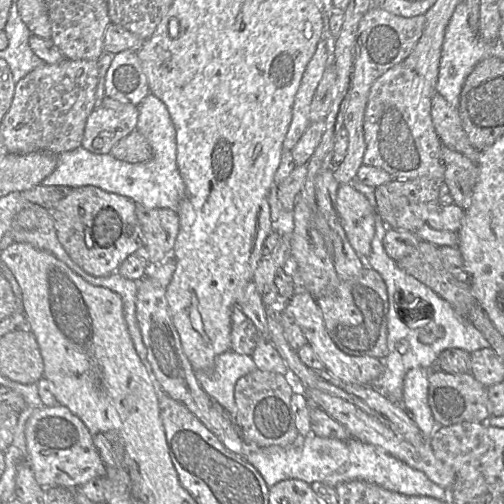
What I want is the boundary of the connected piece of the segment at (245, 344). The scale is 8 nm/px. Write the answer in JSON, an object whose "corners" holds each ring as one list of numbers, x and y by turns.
{"corners":[[237,307,231,311,230,350,245,355,252,355,257,344,264,339,253,322]]}

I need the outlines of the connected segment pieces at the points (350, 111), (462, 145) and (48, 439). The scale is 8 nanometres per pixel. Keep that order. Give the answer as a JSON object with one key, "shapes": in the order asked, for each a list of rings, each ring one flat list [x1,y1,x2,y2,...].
{"shapes":[[[373,4,359,22,354,66,348,90,349,100,343,126,348,132,349,144,345,158,334,166,334,177,340,185,352,182,358,169,363,165,366,150,363,123,371,86,377,78,411,54,422,35,425,21,424,14,406,18]],[[435,94,432,98,431,118,435,131,444,146,477,163,480,151,470,143,457,107,449,104,441,95]],[[60,404,33,411,25,425,28,464,44,490,53,487,78,489,94,478,104,478,105,465,83,422]]]}

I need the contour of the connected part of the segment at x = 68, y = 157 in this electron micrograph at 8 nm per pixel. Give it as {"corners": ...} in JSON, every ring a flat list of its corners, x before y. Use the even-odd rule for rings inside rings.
{"corners":[[149,94,138,106,136,131,140,132,153,150,153,157,144,163,128,163,116,159,110,153,94,154,82,146,58,155,54,171,42,186,67,186,71,189,95,186,106,192,129,198,135,204,147,208,168,208,178,211,185,196,185,184,176,164,176,131,165,104]]}

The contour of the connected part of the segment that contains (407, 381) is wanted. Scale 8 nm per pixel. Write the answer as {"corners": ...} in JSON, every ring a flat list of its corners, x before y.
{"corners":[[422,367,408,371,403,381,402,403,427,441,438,427,428,405,429,373,430,369]]}

